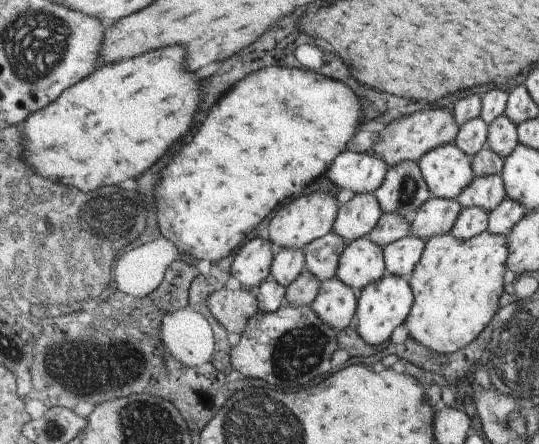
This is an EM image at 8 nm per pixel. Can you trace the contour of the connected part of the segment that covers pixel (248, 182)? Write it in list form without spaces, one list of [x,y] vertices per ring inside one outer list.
[[[273,66],[273,68],[265,68],[265,70],[259,70],[255,74],[251,74],[249,78],[241,80],[205,118],[203,122],[203,128],[199,130],[197,134],[197,140],[195,144],[197,146],[183,146],[179,150],[179,154],[175,156],[175,160],[161,172],[161,180],[159,180],[159,190],[157,190],[157,200],[159,220],[163,237],[169,238],[171,242],[175,242],[179,246],[182,255],[191,254],[196,256],[200,260],[211,260],[211,262],[221,262],[225,260],[227,256],[231,256],[247,238],[253,230],[257,230],[257,226],[261,222],[265,222],[265,218],[277,210],[285,200],[287,196],[293,198],[293,196],[299,196],[307,190],[307,186],[311,182],[315,182],[319,176],[328,174],[333,163],[344,154],[345,151],[350,149],[350,144],[357,134],[361,132],[361,125],[365,124],[363,119],[363,108],[361,98],[343,82],[337,82],[333,78],[327,78],[319,72],[313,72],[313,70],[299,70],[299,68],[287,68],[287,66]]]

